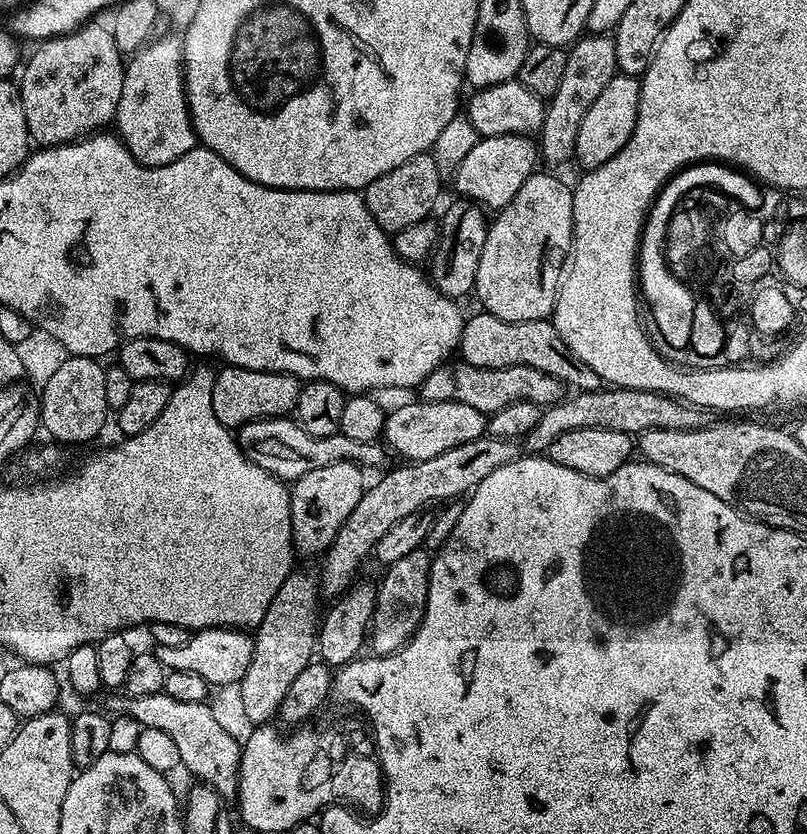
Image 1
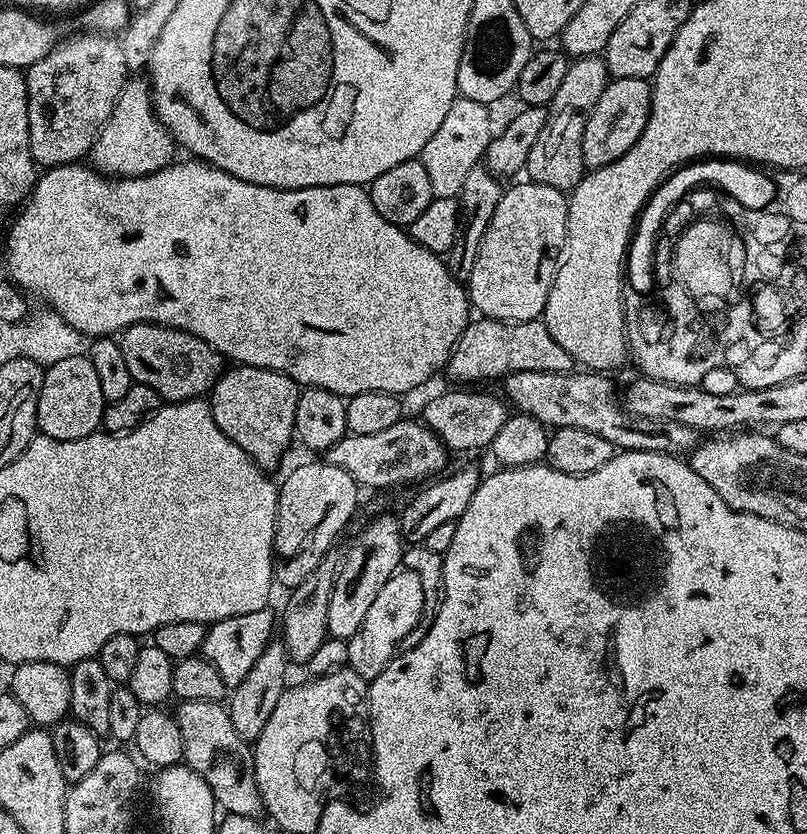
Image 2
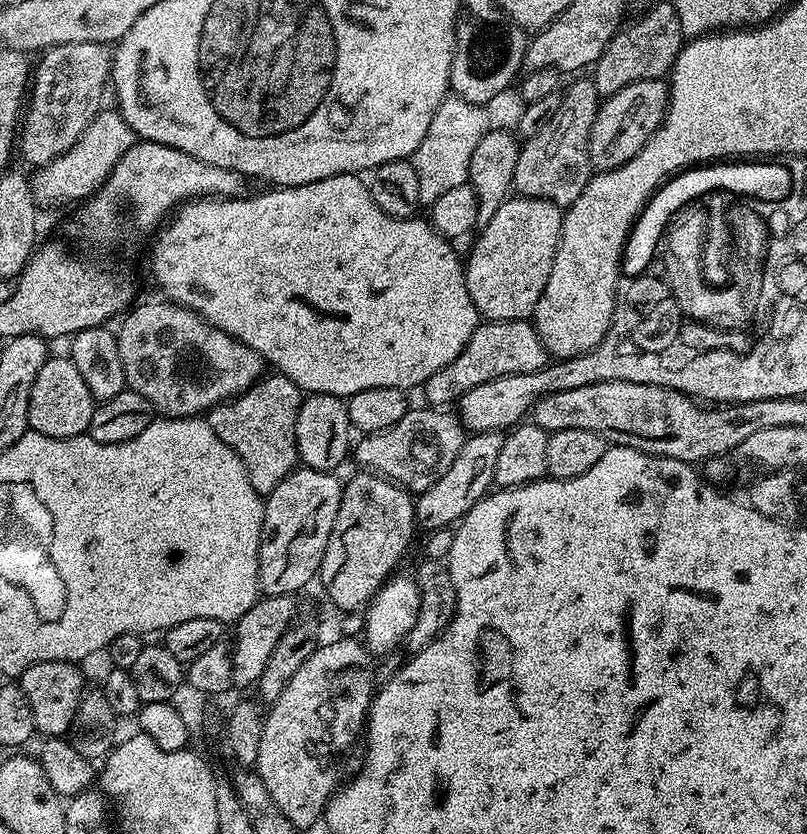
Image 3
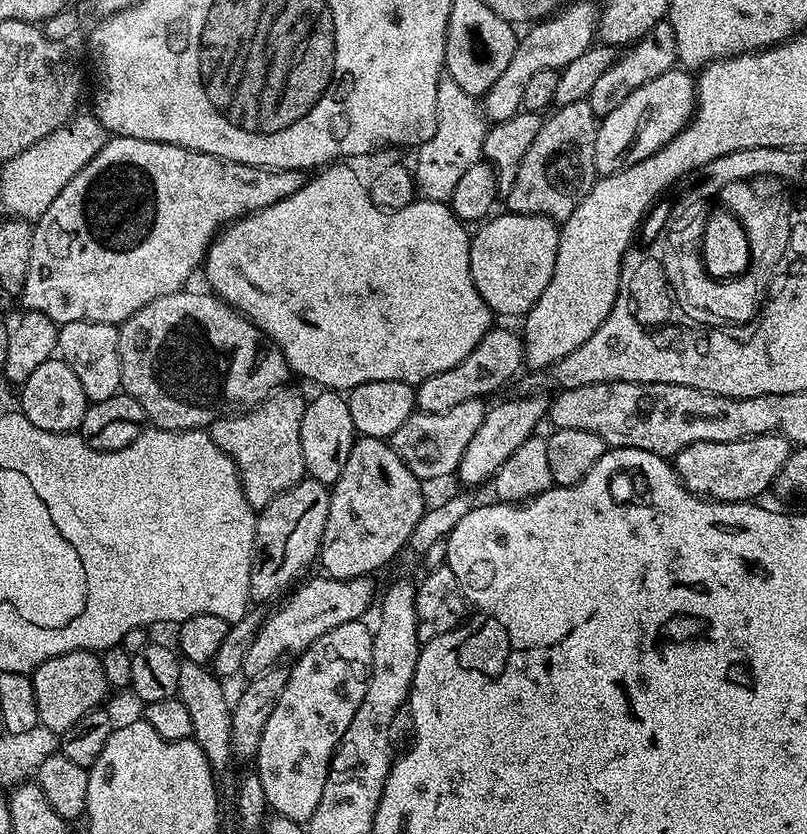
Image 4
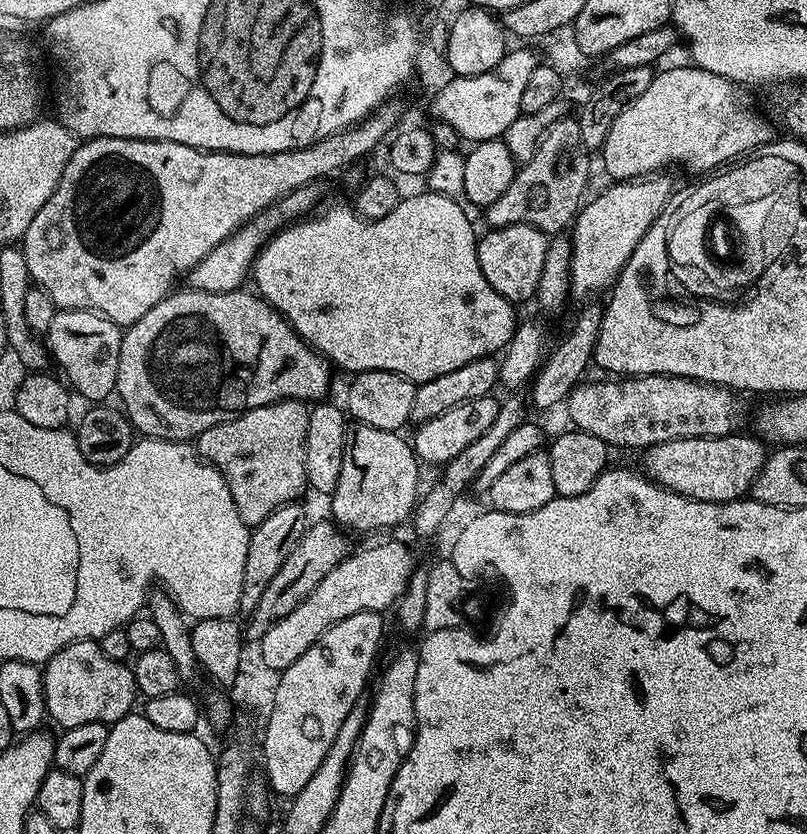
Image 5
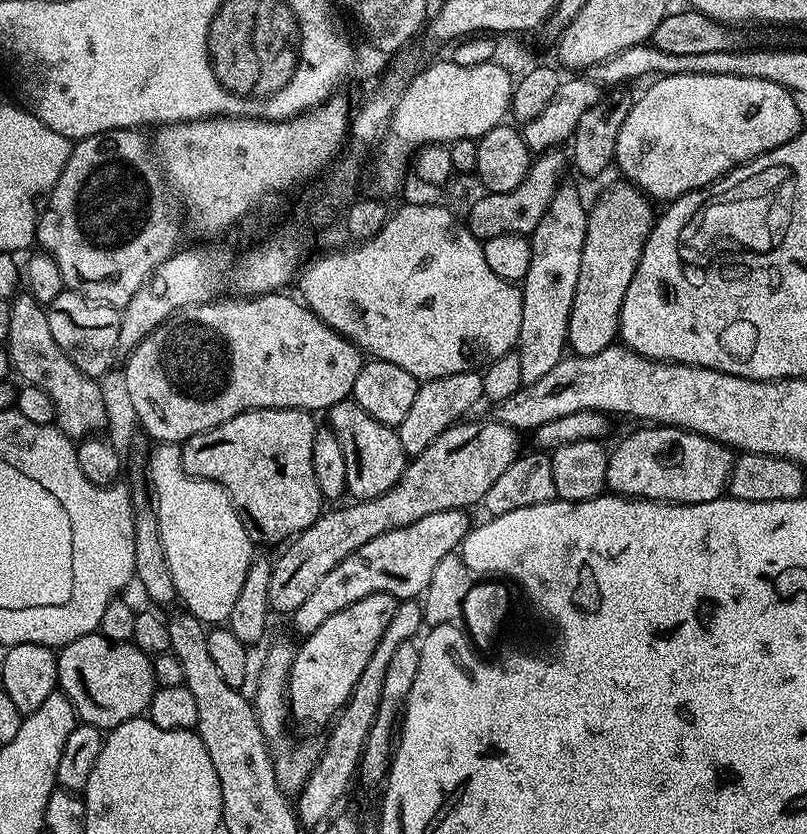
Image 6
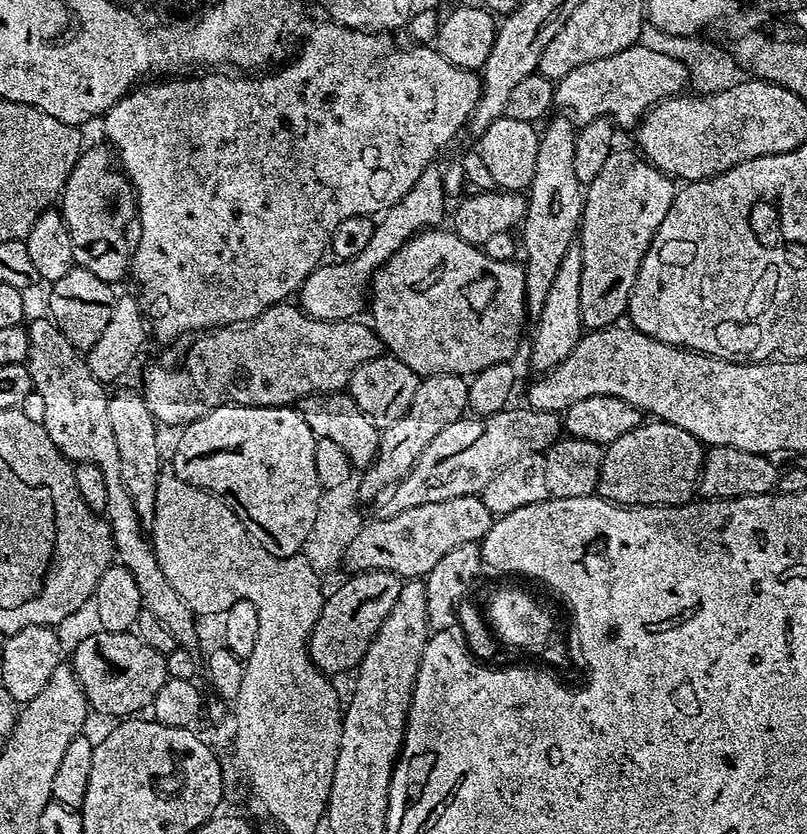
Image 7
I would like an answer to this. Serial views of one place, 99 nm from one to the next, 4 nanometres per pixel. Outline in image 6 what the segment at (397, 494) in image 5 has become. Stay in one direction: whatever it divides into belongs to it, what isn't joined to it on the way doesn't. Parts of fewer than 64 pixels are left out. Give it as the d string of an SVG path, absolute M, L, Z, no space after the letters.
M351 398L327 409L327 416L327 427L331 428L334 438L338 438L342 454L346 454L347 495L352 496L353 501L370 500L390 491L400 481L406 467L406 453L399 431L378 422L378 418L370 418L370 414Z

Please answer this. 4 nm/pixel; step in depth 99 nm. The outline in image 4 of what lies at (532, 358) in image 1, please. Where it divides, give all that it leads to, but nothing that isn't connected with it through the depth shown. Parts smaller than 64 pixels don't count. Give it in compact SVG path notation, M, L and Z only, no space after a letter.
M493 326L488 333L458 362L458 366L450 366L450 370L442 370L442 374L434 374L421 384L415 385L416 406L422 412L441 412L458 406L458 402L488 398L491 392L499 390L516 376L516 371L524 363L524 341L519 331L511 332L508 328Z

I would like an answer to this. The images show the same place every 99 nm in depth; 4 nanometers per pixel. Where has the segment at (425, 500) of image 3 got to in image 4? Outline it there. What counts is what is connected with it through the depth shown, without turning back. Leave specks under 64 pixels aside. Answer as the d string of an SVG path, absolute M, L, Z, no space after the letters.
M520 396L517 400L506 400L502 404L496 404L485 411L482 418L482 426L478 426L474 438L470 438L470 446L466 446L466 454L462 454L462 462L456 467L455 475L460 476L464 484L480 484L489 481L496 475L496 471L537 431L541 423L545 423L548 415L549 397L544 396Z

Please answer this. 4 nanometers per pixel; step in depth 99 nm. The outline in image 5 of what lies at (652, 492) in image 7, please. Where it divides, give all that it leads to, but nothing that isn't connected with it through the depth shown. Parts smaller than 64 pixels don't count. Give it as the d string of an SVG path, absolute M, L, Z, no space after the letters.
M740 435L699 436L658 442L643 453L643 471L653 484L680 496L689 496L691 500L723 502L747 497L754 478L758 478L758 470L762 470L764 465L766 444L755 435Z

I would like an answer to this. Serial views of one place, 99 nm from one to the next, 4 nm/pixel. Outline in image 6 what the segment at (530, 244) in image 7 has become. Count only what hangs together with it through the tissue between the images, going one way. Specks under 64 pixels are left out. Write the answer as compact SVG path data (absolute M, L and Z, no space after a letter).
M569 182L557 188L542 222L530 234L530 270L526 270L522 294L522 326L518 341L518 362L522 366L521 385L533 384L558 362L568 348L568 323L574 306L574 290L578 286L578 270L582 270L582 250L586 242L589 209L580 201L580 192Z

